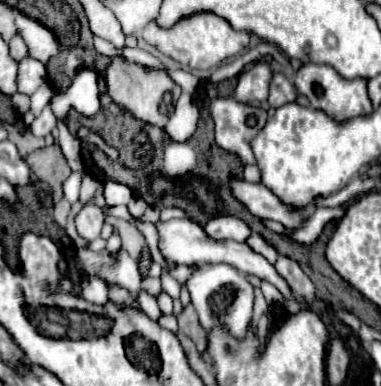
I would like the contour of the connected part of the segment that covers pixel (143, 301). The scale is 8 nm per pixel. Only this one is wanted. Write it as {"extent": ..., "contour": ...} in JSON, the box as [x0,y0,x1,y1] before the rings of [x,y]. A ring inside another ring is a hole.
{"extent":[137,293,161,321],"contour":[[[137,293],[137,299],[139,299],[139,305],[141,305],[141,311],[143,311],[149,319],[157,321],[157,319],[161,317],[161,311],[159,311],[159,307],[157,307],[157,301],[153,301],[153,297],[149,297],[147,293]]]}

